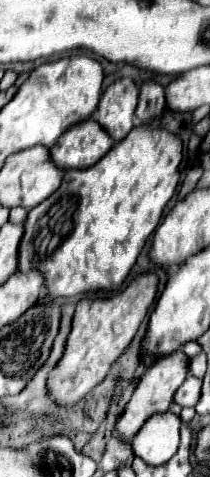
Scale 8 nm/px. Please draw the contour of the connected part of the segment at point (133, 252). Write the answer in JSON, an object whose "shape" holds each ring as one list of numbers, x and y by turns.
{"shape":[[134,127,130,131,130,135,126,135,126,139,122,139,122,143,116,143,94,167,88,167,88,169,70,169,66,171,64,179,62,179,62,185,46,199,42,201,40,205,36,205,34,209,28,211,28,219,24,223,24,235,22,235,22,241,20,241,20,247,18,247,18,269,24,271,24,273,30,273,30,271,40,271,46,279,46,289,52,297,74,297,78,293,88,293,88,291,112,291,112,289,118,289,124,279,130,275,146,239,150,237,150,233,158,227,160,223,160,217,164,213,164,207,168,203,168,199,174,195,176,191,176,185,178,185,178,179,180,179,180,173,178,173,178,165,182,161,182,141,164,131,162,127]]}

